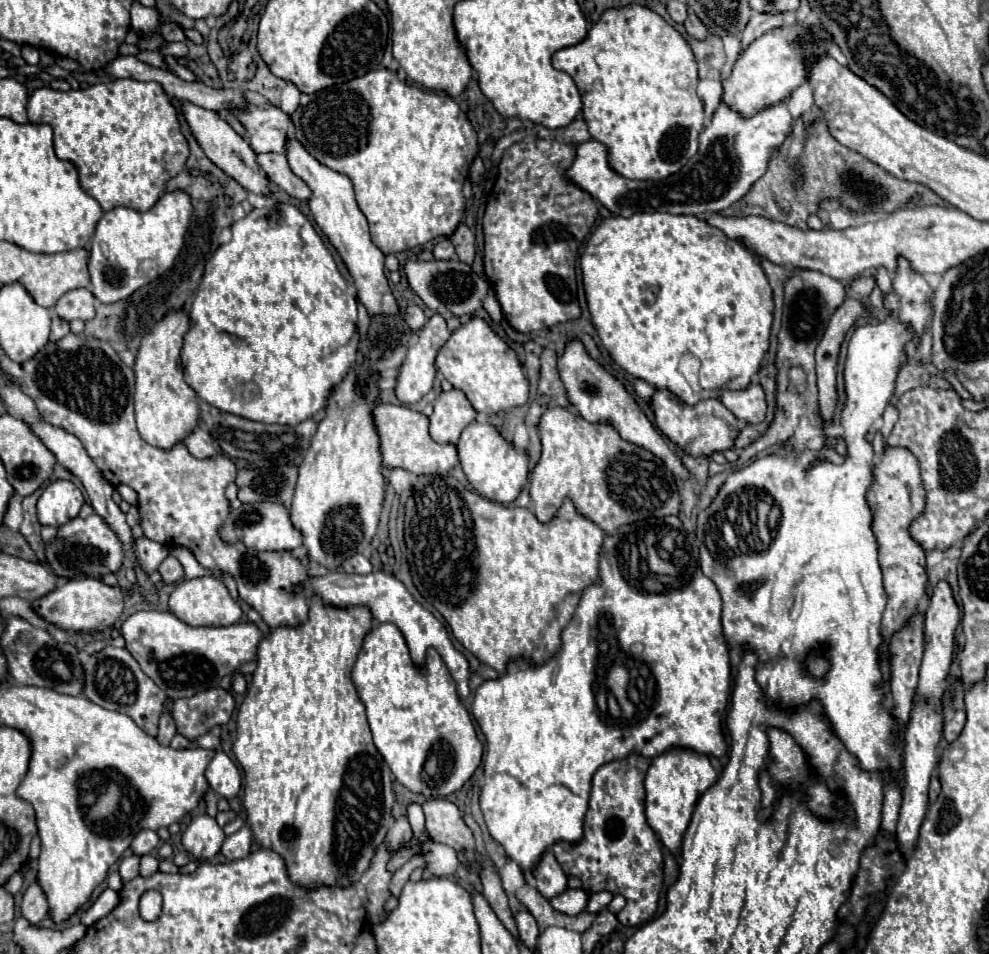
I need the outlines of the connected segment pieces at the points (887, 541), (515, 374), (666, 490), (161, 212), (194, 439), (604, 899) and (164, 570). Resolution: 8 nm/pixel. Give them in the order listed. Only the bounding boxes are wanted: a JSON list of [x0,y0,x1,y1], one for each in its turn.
[[868,448,926,660],[436,318,530,416],[530,408,680,534],[88,190,192,304],[184,428,218,460],[586,890,612,914],[158,556,184,584]]

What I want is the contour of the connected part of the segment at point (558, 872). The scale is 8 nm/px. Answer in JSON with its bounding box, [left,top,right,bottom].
[532,852,568,900]

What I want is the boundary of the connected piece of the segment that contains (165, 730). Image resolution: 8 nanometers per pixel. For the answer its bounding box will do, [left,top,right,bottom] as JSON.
[156,700,176,746]

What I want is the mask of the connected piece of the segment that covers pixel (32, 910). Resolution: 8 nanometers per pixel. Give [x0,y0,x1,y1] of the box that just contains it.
[20,882,48,924]

